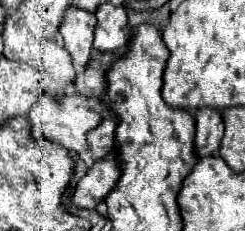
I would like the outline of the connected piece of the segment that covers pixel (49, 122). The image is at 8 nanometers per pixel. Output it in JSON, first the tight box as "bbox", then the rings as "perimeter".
{"bbox":[28,93,110,155],"perimeter":[[[78,93],[64,95],[60,101],[44,95],[44,97],[40,97],[40,101],[36,103],[36,107],[30,111],[28,119],[30,119],[32,129],[34,129],[36,135],[42,135],[44,139],[50,139],[50,141],[54,141],[54,143],[64,145],[64,147],[70,151],[70,155],[78,155],[78,153],[82,153],[82,151],[88,149],[86,133],[92,131],[96,125],[100,125],[104,107],[106,107],[106,111],[110,111],[110,105],[108,105],[108,103],[102,103],[102,101],[96,99],[96,97],[78,95]]]}

